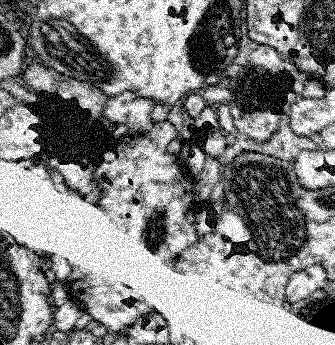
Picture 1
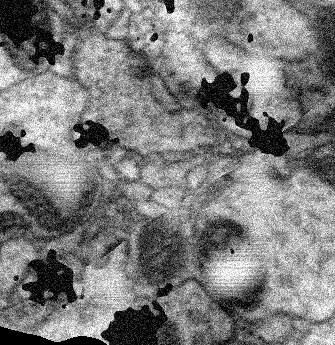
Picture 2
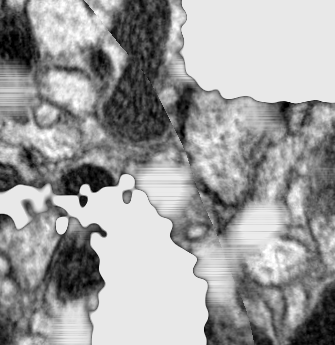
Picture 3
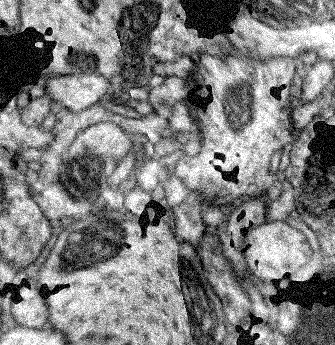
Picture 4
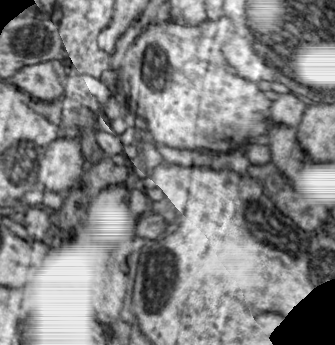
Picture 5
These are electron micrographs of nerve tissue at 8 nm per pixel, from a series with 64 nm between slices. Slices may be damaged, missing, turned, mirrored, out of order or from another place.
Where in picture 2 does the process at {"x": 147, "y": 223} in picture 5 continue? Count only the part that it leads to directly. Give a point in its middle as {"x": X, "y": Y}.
{"x": 173, "y": 196}

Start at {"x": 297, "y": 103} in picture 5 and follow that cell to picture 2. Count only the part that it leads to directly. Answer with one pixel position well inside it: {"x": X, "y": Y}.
{"x": 223, "y": 55}

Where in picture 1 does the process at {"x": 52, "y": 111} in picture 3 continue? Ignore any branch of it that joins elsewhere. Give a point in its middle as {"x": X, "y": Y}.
{"x": 334, "y": 136}

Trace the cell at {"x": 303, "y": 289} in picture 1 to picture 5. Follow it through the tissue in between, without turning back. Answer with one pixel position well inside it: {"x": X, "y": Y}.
{"x": 44, "y": 81}

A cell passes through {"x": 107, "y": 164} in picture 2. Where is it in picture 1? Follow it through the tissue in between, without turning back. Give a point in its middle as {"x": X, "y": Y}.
{"x": 213, "y": 144}

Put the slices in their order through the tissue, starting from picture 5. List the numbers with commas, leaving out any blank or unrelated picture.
5, 4, 1, 3, 2

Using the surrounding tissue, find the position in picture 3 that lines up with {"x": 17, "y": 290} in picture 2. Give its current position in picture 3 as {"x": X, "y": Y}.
{"x": 42, "y": 102}

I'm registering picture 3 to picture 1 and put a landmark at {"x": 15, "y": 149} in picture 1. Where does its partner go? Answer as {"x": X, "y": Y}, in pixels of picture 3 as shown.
{"x": 294, "y": 251}

